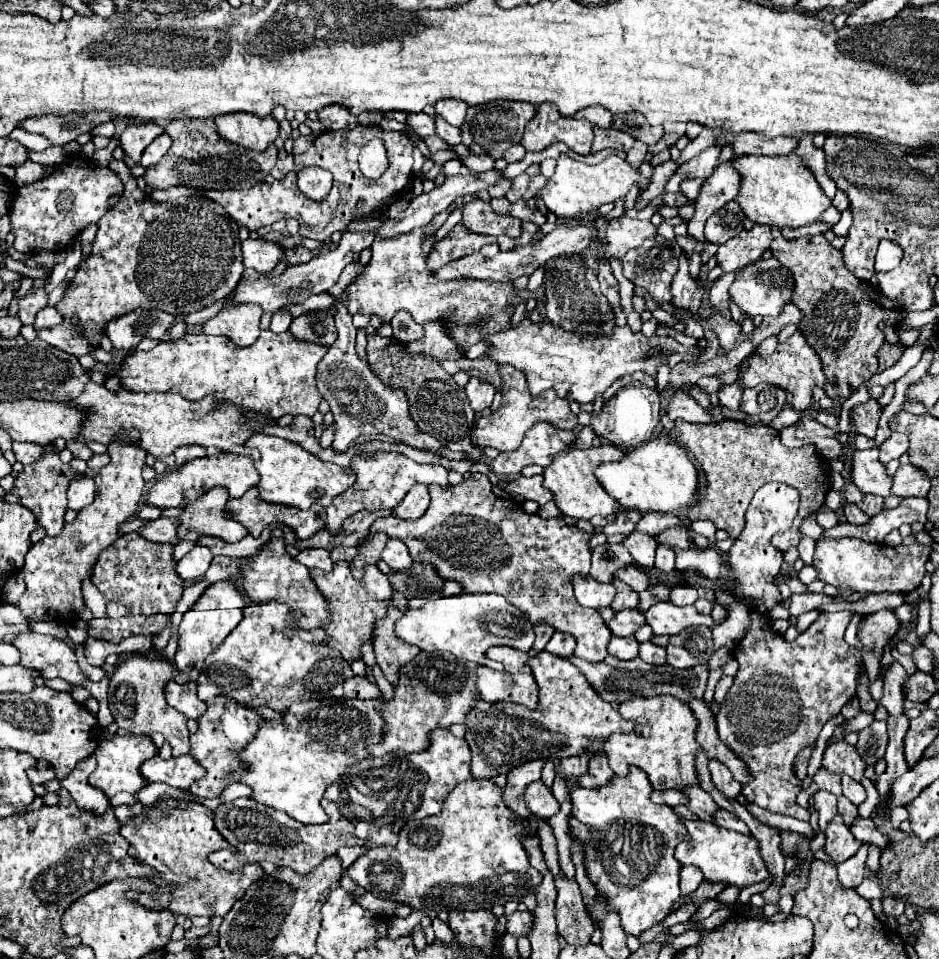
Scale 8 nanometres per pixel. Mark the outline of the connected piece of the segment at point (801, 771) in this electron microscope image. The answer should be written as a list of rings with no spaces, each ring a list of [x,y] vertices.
[[[815,745],[805,747],[805,749],[797,755],[797,759],[795,759],[795,773],[797,773],[799,779],[805,779],[805,775],[807,775],[807,765],[809,765],[809,757],[811,757],[813,747],[815,747]]]

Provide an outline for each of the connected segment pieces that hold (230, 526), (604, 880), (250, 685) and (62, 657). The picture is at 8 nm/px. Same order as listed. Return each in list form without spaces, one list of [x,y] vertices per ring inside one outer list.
[[[215,487],[191,505],[185,505],[183,513],[177,517],[177,539],[197,543],[201,537],[219,537],[233,543],[245,537],[247,529],[241,523],[223,517],[227,499],[227,489]]]
[[[629,767],[625,777],[613,777],[603,789],[571,789],[571,815],[583,825],[591,825],[591,845],[585,845],[585,873],[589,881],[597,887],[599,895],[607,901],[611,909],[619,913],[621,927],[627,935],[639,937],[643,931],[657,925],[669,915],[671,905],[679,899],[679,871],[681,865],[675,861],[675,845],[683,839],[685,827],[667,805],[655,805],[649,801],[653,787],[641,769]]]
[[[257,603],[243,607],[243,621],[227,635],[227,639],[207,657],[203,663],[203,673],[195,681],[197,683],[197,695],[205,701],[215,695],[227,695],[235,699],[241,705],[247,707],[271,707],[279,713],[287,711],[291,703],[295,701],[307,701],[307,699],[327,699],[333,697],[333,689],[341,687],[345,677],[353,677],[353,671],[349,663],[341,657],[339,651],[321,645],[321,639],[315,635],[309,635],[295,627],[295,613],[289,611],[285,605],[279,603]]]
[[[23,633],[13,641],[13,645],[21,651],[21,655],[27,655],[29,669],[37,669],[42,678],[59,677],[71,687],[85,685],[87,675],[81,671],[73,649],[65,641],[50,635]]]

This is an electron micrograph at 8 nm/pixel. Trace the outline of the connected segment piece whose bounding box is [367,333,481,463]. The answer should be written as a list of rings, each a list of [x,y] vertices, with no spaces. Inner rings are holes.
[[[379,333],[367,335],[367,363],[389,387],[399,387],[407,393],[409,413],[417,423],[429,421],[429,433],[445,447],[453,451],[463,451],[469,461],[477,463],[481,451],[471,443],[471,427],[475,421],[475,411],[469,407],[465,391],[453,381],[453,377],[441,367],[435,357],[423,353],[407,353],[405,343],[395,337],[381,337]]]

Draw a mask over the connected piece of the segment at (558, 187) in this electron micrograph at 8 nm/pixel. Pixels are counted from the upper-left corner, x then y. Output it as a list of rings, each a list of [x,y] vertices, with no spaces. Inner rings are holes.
[[[559,155],[553,177],[541,191],[537,191],[537,197],[543,199],[547,211],[555,213],[557,217],[573,219],[583,211],[599,209],[603,203],[613,203],[619,197],[625,197],[633,185],[643,189],[645,185],[649,185],[649,179],[645,179],[641,171],[635,171],[631,165],[627,165],[627,161],[619,157],[607,157],[597,165],[587,165],[571,159],[569,155]]]

